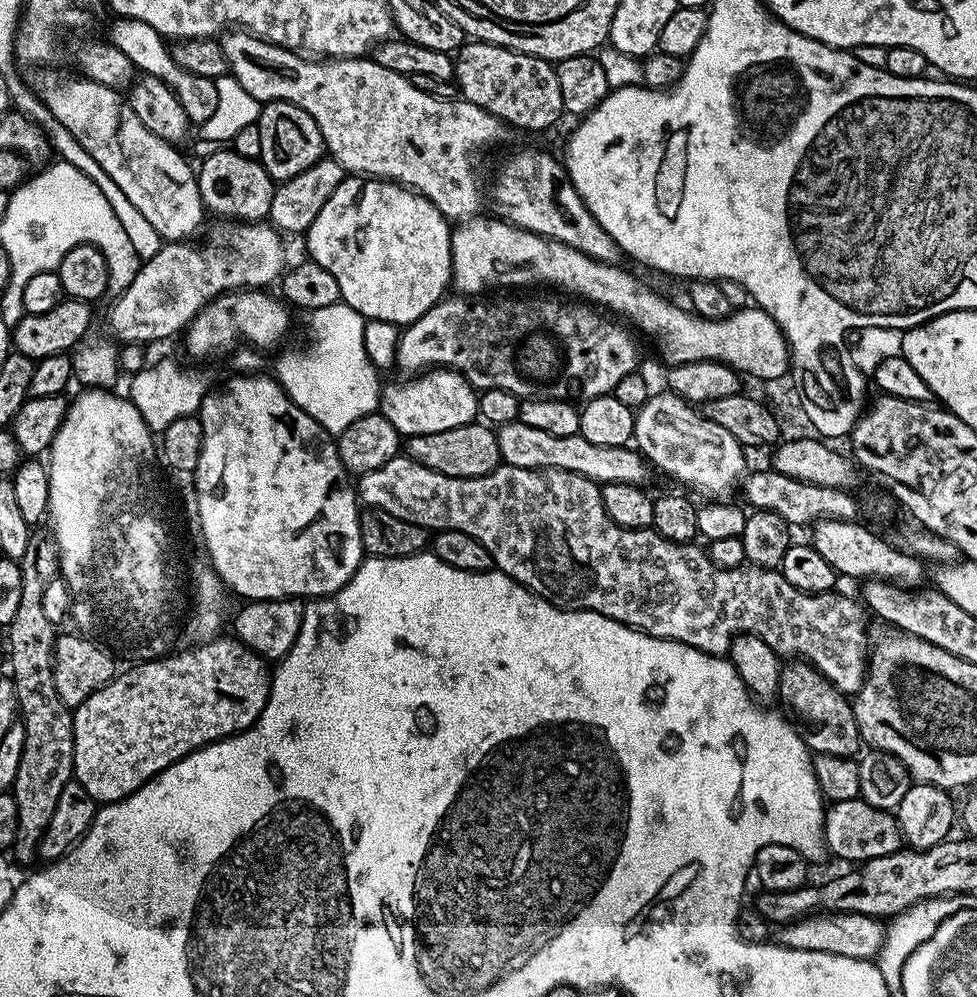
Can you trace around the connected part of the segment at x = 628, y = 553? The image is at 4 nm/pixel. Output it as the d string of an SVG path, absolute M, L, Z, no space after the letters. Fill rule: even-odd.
M610 521L608 528L598 528L598 540L586 544L586 554L582 548L582 558L572 552L566 528L564 532L558 532L554 524L554 530L550 528L546 534L548 536L538 536L536 544L540 552L540 558L536 560L548 562L548 568L544 570L548 592L540 596L558 608L597 612L617 620L619 624L637 628L648 636L682 642L711 656L727 657L728 651L732 649L732 639L749 632L762 638L762 642L766 642L766 646L770 646L770 650L774 650L777 656L799 658L813 664L839 692L855 694L864 684L870 655L870 636L868 640L868 632L864 629L866 612L850 597L839 596L839 591L803 592L790 586L790 582L786 582L784 575L775 568L720 568L709 558L703 547L699 548L699 543L670 542L652 528L630 530ZM542 538L548 538L548 542L544 540L544 546L540 542ZM542 550L548 550L546 558L542 558Z

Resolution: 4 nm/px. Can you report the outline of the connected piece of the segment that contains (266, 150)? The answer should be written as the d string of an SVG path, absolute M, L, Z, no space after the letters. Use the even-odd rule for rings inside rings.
M285 100L267 101L260 111L256 127L259 130L261 154L259 163L266 175L274 182L283 182L296 177L320 159L323 159L326 149L317 120L306 110Z

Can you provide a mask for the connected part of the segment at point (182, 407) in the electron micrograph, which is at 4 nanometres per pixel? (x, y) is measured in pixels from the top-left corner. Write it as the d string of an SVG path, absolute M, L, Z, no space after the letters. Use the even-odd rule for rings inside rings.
M166 358L156 363L146 365L137 373L131 375L130 393L128 398L143 416L143 420L154 432L162 432L175 418L195 415L201 402L211 391L212 374L204 370L199 375L196 372L186 372L176 361Z

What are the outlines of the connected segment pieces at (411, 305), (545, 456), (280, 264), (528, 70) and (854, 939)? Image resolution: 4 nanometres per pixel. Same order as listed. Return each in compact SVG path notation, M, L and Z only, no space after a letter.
M359 174L349 175L336 187L334 194L330 194L326 206L318 210L318 218L314 218L314 222L308 227L306 239L308 239L307 255L310 259L318 266L330 270L330 274L334 274L334 278L338 281L341 301L349 304L354 310L358 310L369 321L385 320L388 324L410 325L419 316L425 316L432 307L440 303L442 297L447 293L444 291L449 291L452 282L452 228L449 221L425 196L420 196L402 184L393 184L390 180L365 178Z
M520 420L499 425L496 432L500 455L503 463L515 468L557 468L566 472L577 472L603 486L610 482L630 482L647 485L650 465L635 447L594 446L594 442L586 442L579 434L559 436L546 434L546 430L538 430L534 426L526 426Z
M216 222L208 236L208 244L197 242L168 242L149 260L141 263L134 282L125 292L115 297L116 305L108 316L108 324L120 342L151 345L151 340L164 340L167 336L183 333L188 323L208 303L224 293L241 290L260 290L272 286L285 271L284 244L281 233L271 223Z
M485 40L465 42L455 53L454 84L463 99L524 132L544 132L565 115L562 86L558 86L553 61L513 52Z
M821 910L793 924L783 925L779 932L778 943L782 948L814 950L822 954L838 954L842 958L851 960L875 961L884 945L886 924L883 919L866 914Z

